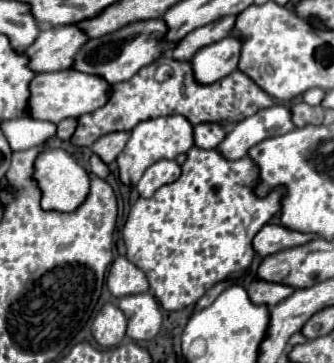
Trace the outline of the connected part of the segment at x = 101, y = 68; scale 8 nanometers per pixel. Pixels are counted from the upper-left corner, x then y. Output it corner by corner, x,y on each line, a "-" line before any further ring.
148,19
148,21
130,23
110,35
86,41
86,45
82,45
82,49
78,49
72,69
80,71
80,73
88,73
88,75
98,75
104,81
110,81
110,85
120,83
120,81
128,81
142,67
146,67
156,57
164,55
168,49
174,47
172,43
164,41
164,33
166,33
166,25
162,19

